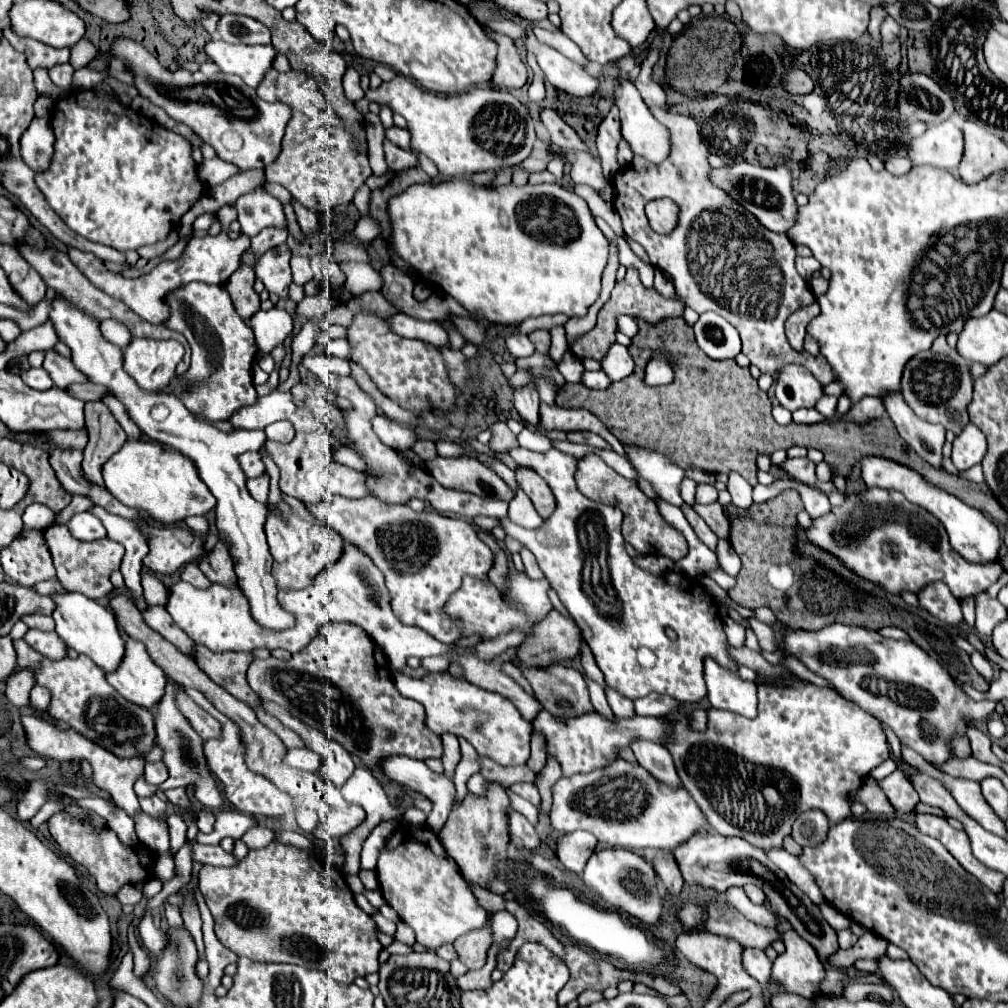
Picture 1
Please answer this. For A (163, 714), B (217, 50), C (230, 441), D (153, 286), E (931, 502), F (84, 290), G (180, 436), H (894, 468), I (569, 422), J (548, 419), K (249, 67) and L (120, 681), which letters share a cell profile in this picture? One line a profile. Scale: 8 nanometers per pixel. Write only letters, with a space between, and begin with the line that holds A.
A
B K
C G
D
E H
F
I J
L

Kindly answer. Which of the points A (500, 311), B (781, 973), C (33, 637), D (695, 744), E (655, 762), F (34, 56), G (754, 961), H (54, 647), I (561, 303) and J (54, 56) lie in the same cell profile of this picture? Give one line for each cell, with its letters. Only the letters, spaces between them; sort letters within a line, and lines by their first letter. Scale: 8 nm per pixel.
A I
B
C H
D
E
F J
G

